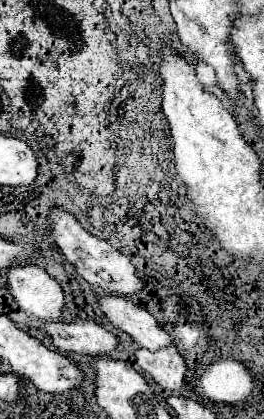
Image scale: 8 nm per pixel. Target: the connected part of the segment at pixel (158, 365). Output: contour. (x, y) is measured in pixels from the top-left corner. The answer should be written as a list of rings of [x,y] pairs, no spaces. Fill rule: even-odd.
[[[167,345],[159,351],[137,349],[135,359],[139,367],[165,391],[179,391],[185,379],[185,361],[177,353],[175,345]]]

